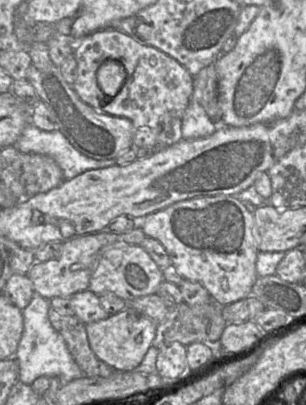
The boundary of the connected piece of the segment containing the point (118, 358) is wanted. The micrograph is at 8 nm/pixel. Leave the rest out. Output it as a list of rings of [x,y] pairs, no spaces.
[[[131,307],[104,320],[85,324],[89,346],[96,357],[117,371],[133,371],[145,357],[155,338],[157,323]]]

